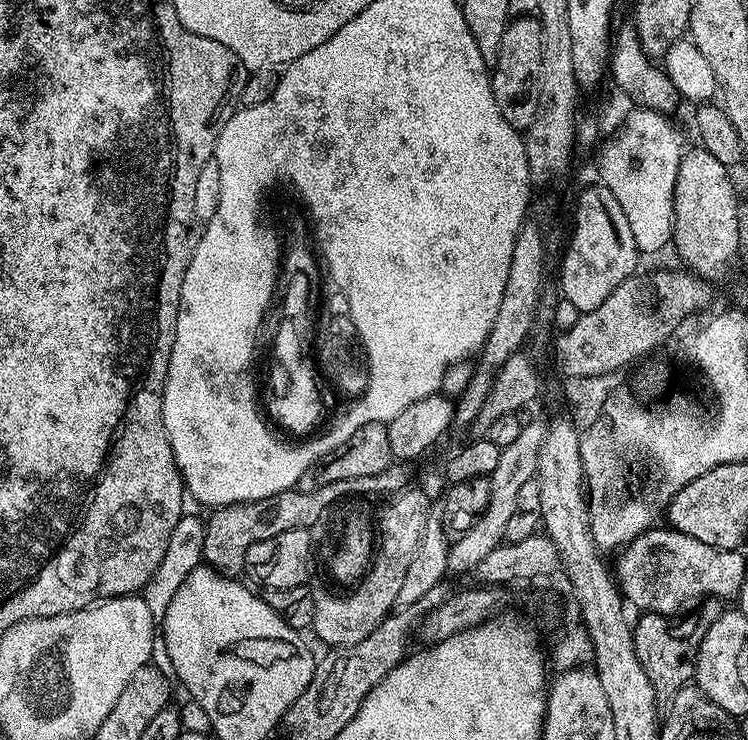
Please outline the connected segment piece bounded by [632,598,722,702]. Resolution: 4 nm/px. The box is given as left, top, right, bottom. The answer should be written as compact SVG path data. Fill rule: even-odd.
M708 598L699 606L681 611L679 614L659 616L656 612L645 612L639 617L640 621L635 621L632 629L634 650L638 654L638 662L642 662L650 678L650 686L654 686L657 701L671 701L674 693L693 683L702 638L706 638L706 630L710 630L721 611L721 601Z

